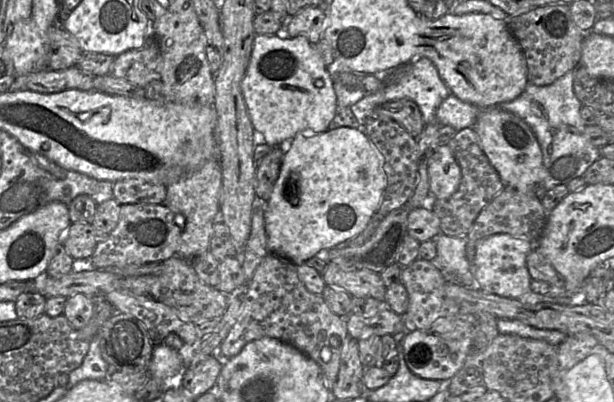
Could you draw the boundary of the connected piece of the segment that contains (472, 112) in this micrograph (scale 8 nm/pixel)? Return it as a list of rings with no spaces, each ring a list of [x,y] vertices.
[[[450,94],[436,111],[436,122],[441,126],[451,126],[457,131],[473,127],[480,114],[480,108],[460,100]]]

